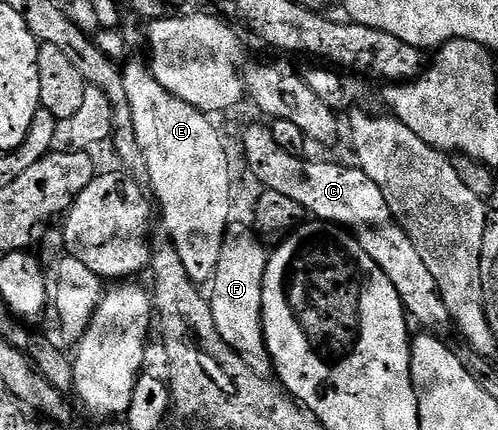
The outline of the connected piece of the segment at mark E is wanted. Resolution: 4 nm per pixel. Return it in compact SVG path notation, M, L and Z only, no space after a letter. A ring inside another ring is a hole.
M147 62L127 63L123 64L122 70L126 97L134 113L134 137L138 137L138 145L146 161L146 179L158 204L159 218L160 215L164 218L163 230L171 237L174 249L178 249L178 257L182 257L182 266L186 268L186 273L190 273L197 285L207 284L216 272L224 234L233 218L232 167L228 164L228 151L224 148L224 139L220 136L219 129L208 120L211 118L205 112L162 89Z

